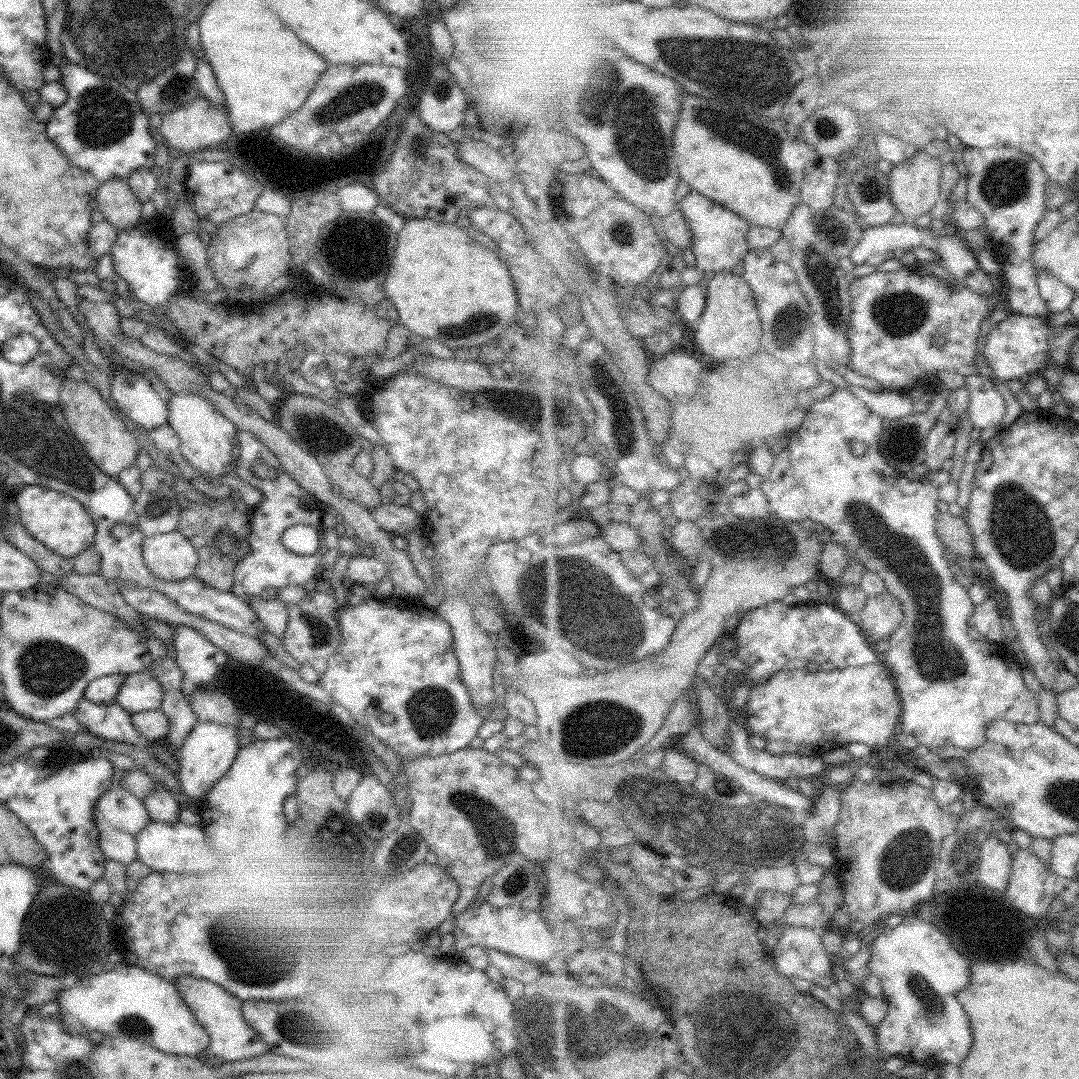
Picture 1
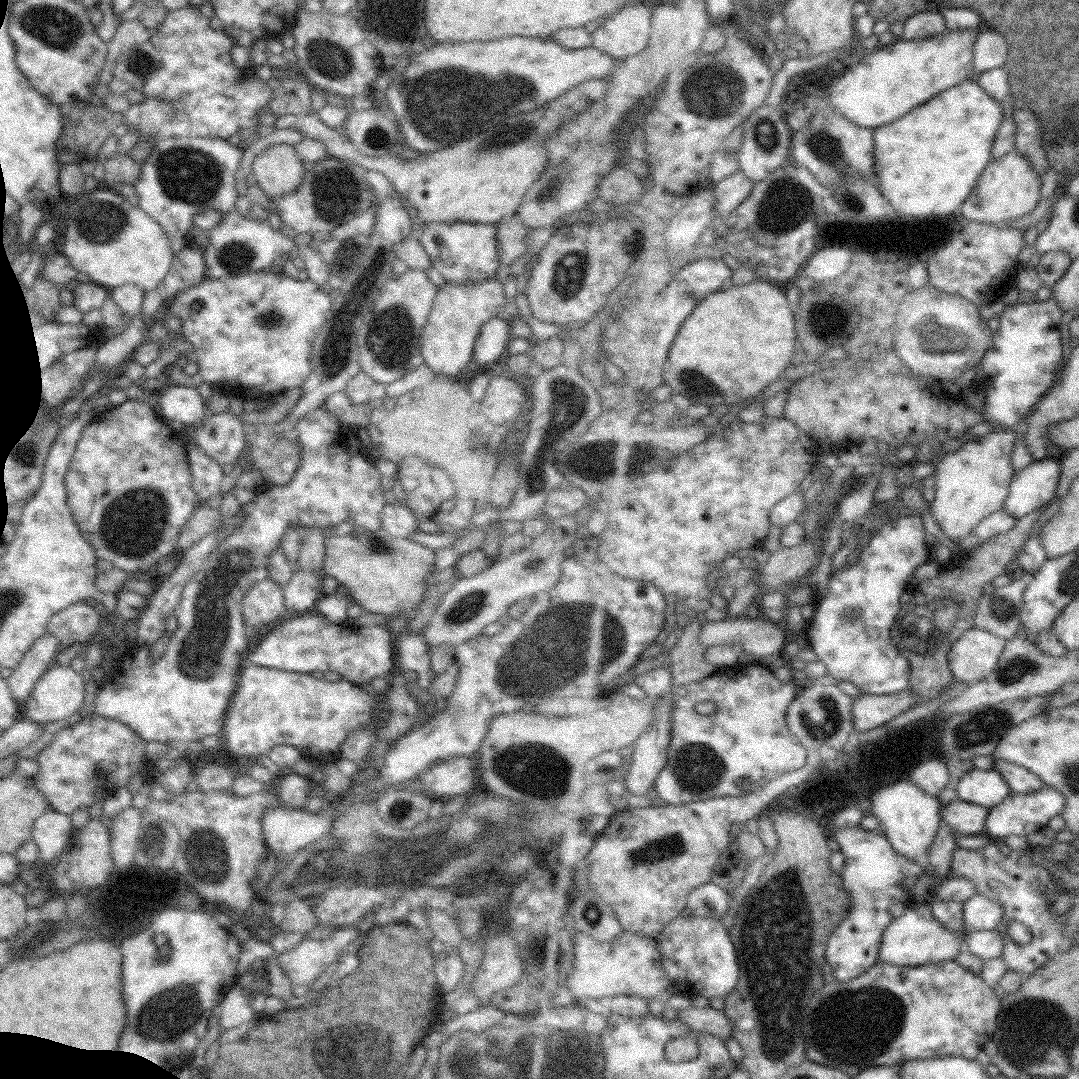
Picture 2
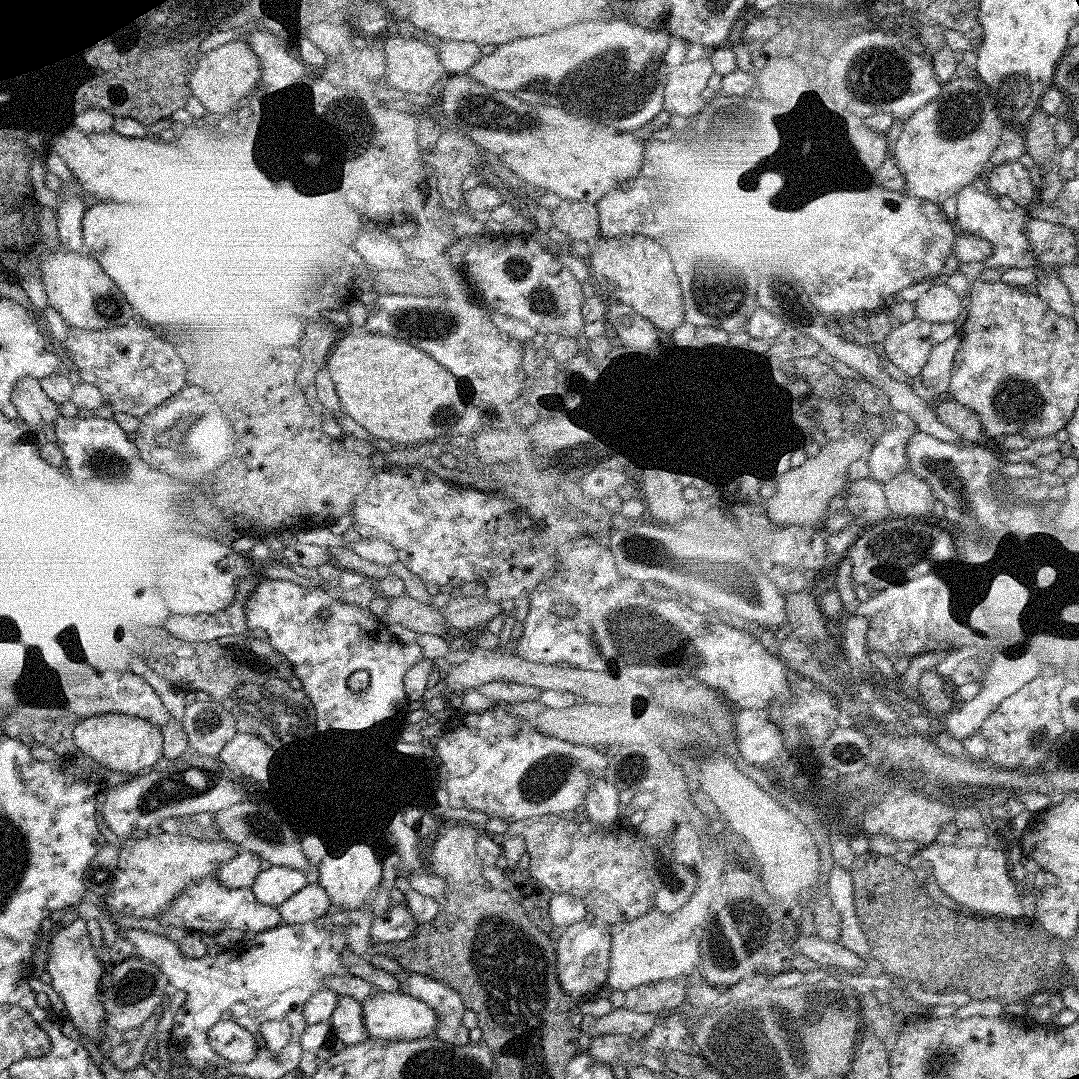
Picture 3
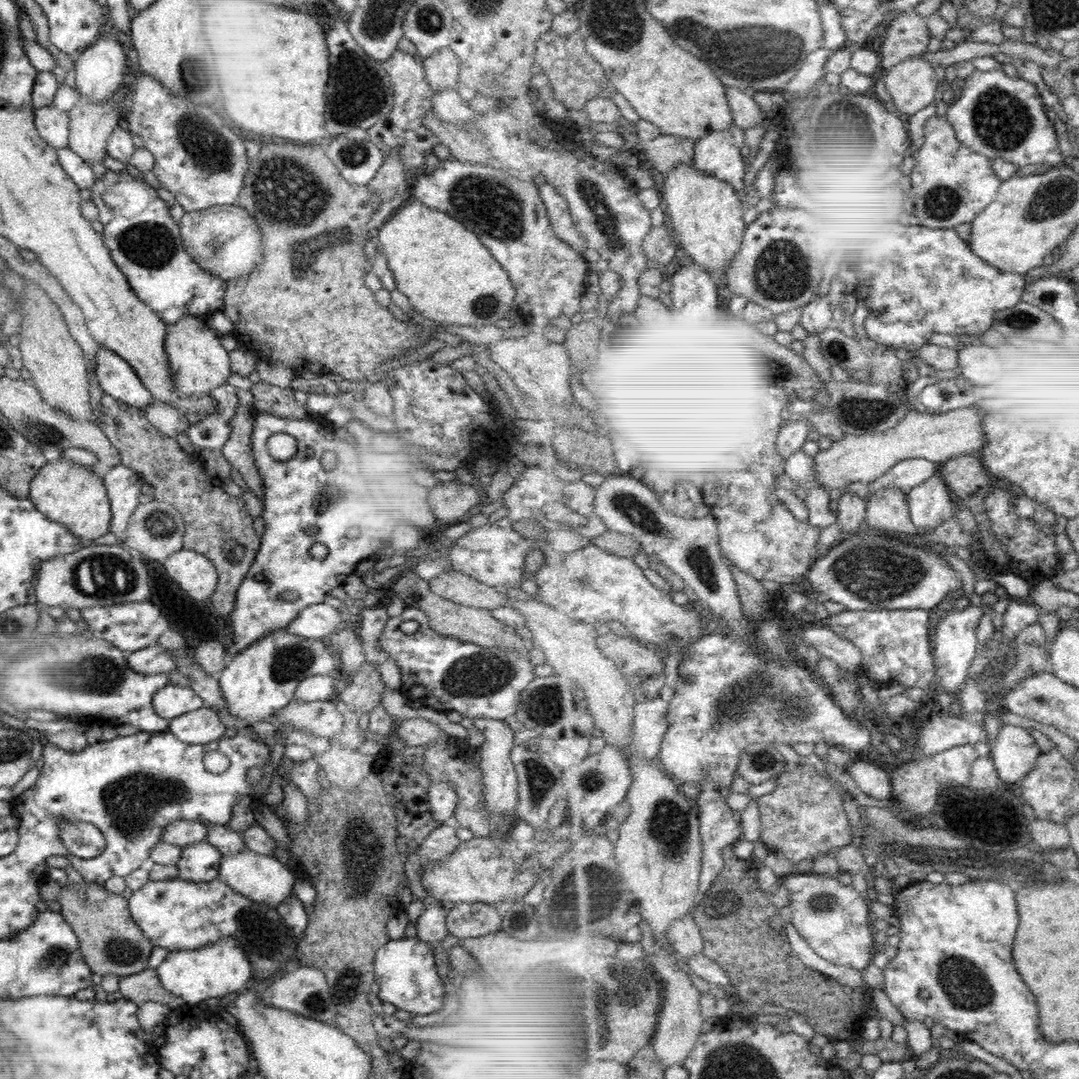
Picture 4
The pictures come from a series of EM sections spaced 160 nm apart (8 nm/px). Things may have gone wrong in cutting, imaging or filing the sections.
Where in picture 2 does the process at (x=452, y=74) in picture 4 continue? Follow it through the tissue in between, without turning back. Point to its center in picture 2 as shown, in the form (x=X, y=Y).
(x=732, y=192)

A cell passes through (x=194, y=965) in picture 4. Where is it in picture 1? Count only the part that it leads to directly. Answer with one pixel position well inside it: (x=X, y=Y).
(x=130, y=1002)

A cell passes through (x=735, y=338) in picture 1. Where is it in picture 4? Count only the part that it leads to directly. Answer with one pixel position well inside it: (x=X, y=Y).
(x=708, y=216)

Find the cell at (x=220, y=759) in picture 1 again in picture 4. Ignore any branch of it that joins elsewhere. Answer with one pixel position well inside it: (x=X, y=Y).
(x=259, y=681)

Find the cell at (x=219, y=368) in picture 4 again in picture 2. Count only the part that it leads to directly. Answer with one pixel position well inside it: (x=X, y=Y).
(x=974, y=483)

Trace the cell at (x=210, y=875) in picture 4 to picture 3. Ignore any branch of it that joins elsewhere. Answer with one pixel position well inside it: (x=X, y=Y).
(x=346, y=1021)

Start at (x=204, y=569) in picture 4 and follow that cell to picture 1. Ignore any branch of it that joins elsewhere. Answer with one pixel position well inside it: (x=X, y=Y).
(x=169, y=555)

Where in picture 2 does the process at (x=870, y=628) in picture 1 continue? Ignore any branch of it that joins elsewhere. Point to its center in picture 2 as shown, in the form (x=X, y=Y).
(x=261, y=604)

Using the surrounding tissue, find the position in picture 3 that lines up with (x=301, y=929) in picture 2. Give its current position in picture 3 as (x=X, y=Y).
(x=963, y=839)

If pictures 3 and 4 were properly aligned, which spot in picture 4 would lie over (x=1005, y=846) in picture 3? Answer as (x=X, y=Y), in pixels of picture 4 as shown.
(x=868, y=897)

